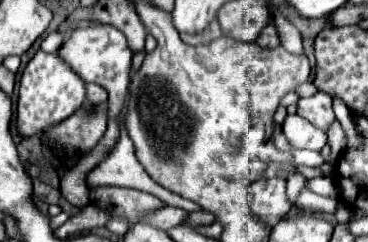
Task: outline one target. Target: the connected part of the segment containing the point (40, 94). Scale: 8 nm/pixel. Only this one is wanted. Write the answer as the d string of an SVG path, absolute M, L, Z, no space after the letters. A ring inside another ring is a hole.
M36 52L36 56L28 62L28 66L22 72L20 78L20 98L18 98L18 118L16 128L22 138L30 138L34 134L44 132L50 126L56 126L58 122L66 120L70 114L74 114L86 100L84 82L80 76L76 76L58 54L46 54Z

